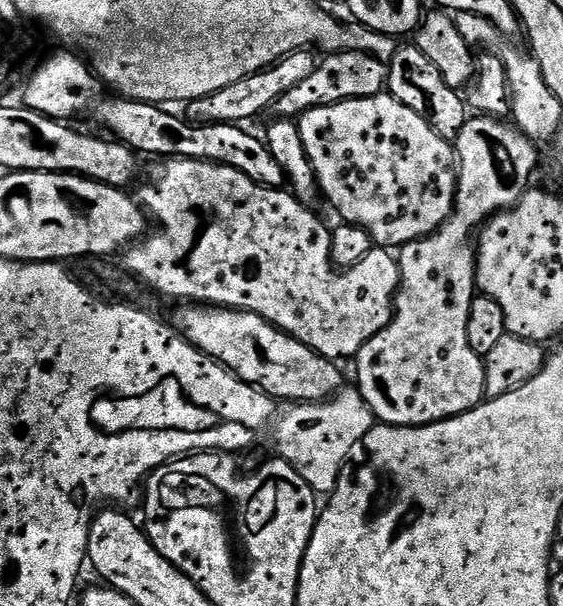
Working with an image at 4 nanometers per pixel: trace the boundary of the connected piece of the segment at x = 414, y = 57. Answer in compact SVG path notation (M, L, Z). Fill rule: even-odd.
M414 44L401 45L394 52L391 62L387 63L387 68L387 93L406 104L406 108L414 108L414 112L425 118L434 128L434 132L438 132L438 136L454 140L460 135L470 119L469 103L460 99L461 91L450 88L450 84L442 80L442 72L438 72L438 68L434 68L434 64L430 64L430 60L422 56L418 47Z

